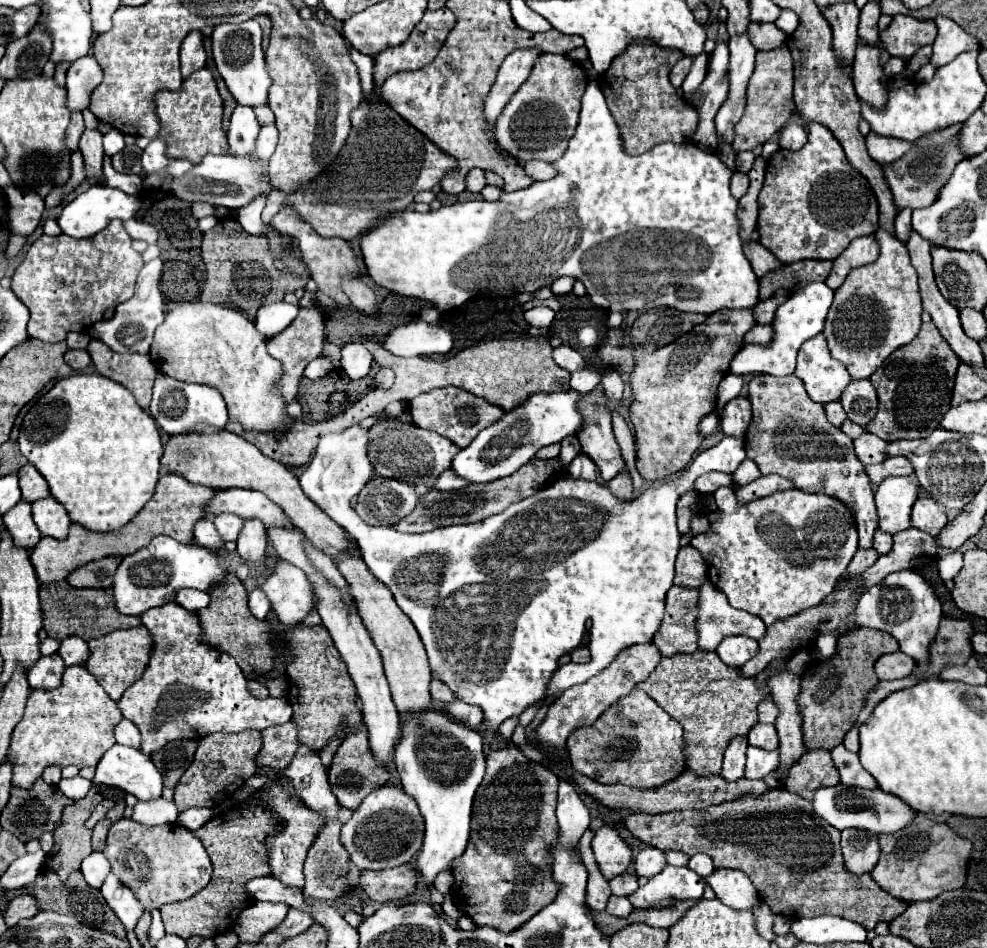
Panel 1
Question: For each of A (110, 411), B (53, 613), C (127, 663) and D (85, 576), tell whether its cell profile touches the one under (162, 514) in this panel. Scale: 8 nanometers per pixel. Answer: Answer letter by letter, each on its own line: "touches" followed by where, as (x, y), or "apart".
A: touches (128, 521)
B: touches (53, 581)
C: apart
D: touches (94, 561)

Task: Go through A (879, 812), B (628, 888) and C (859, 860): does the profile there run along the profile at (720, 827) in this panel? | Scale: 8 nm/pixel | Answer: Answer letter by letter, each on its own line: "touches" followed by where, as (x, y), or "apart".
A: touches (823, 818)
B: apart
C: touches (843, 860)

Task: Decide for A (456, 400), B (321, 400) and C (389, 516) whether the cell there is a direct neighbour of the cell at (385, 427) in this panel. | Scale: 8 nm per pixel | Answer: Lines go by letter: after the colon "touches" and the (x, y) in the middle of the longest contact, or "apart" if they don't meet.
A: touches (436, 432)
B: apart
C: touches (396, 479)

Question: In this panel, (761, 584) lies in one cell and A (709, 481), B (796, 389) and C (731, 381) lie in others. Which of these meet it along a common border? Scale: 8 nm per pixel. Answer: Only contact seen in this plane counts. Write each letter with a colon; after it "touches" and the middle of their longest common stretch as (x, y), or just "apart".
A: touches (721, 486)
B: touches (843, 503)
C: apart

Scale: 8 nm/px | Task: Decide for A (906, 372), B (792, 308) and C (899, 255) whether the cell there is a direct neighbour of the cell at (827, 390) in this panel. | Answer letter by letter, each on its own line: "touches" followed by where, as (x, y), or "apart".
A: apart
B: touches (801, 346)
C: touches (835, 358)

